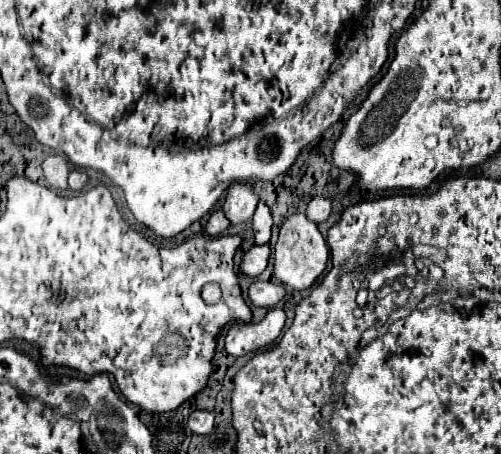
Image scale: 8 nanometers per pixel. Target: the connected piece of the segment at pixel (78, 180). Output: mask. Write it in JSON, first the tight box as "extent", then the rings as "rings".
{"extent":[68,169,88,191],"rings":[[[74,169],[70,173],[70,177],[68,177],[68,185],[70,185],[72,191],[82,191],[82,187],[86,185],[86,181],[88,181],[88,175],[82,169]]]}

